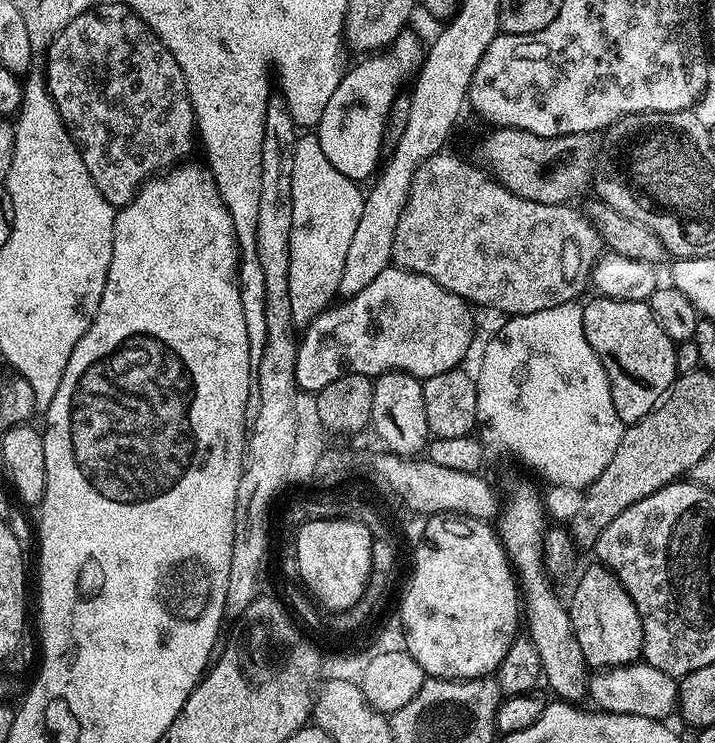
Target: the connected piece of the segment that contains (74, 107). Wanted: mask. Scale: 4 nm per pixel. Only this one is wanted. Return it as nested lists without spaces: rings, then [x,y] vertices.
[[[116,2],[116,4],[97,3],[95,8],[82,13],[78,18],[74,18],[74,22],[70,22],[70,26],[66,26],[66,30],[58,32],[52,39],[52,44],[46,53],[44,78],[54,106],[76,147],[80,149],[80,156],[86,162],[86,170],[90,170],[90,178],[94,178],[94,186],[98,186],[102,198],[106,198],[106,202],[110,202],[113,208],[117,210],[127,208],[153,177],[171,169],[168,168],[171,164],[186,159],[191,154],[192,147],[197,147],[196,110],[190,102],[186,78],[182,74],[178,62],[174,62],[174,54],[170,54],[170,50],[166,50],[162,41],[148,29],[146,22],[142,22],[142,18],[138,18],[138,14],[134,14],[134,10],[130,10],[123,2]]]

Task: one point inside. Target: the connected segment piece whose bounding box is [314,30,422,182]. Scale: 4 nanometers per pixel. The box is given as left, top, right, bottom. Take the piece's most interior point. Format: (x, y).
(351, 131)

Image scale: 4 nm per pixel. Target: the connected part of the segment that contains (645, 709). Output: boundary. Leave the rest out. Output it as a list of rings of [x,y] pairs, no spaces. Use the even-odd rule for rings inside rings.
[[[637,662],[627,664],[622,668],[603,671],[589,679],[588,696],[597,704],[599,711],[604,714],[634,714],[651,720],[667,721],[671,712],[678,708],[677,677],[658,670],[653,664]]]

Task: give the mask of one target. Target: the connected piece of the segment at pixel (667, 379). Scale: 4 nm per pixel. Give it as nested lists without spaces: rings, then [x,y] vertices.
[[[602,295],[595,299],[583,305],[586,342],[590,342],[606,370],[618,418],[625,426],[637,424],[655,410],[676,382],[676,344],[658,326],[647,300],[615,300]]]

